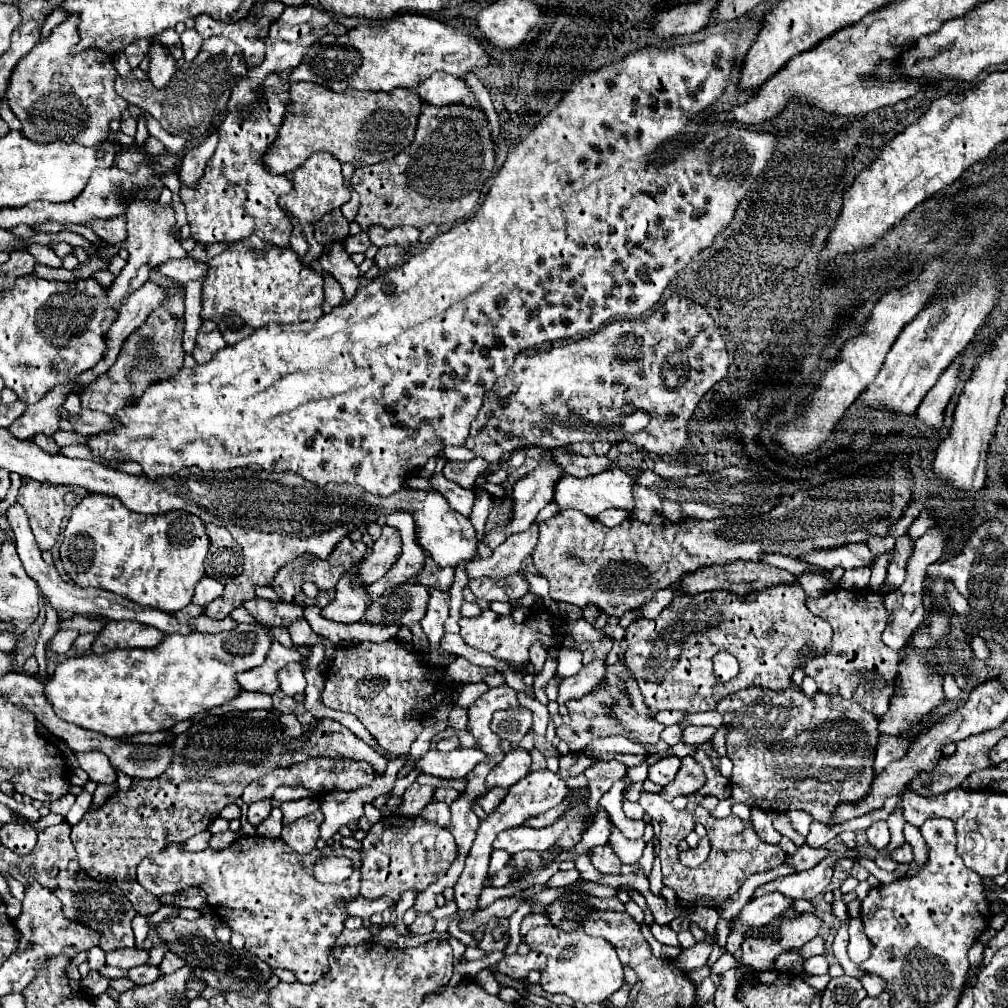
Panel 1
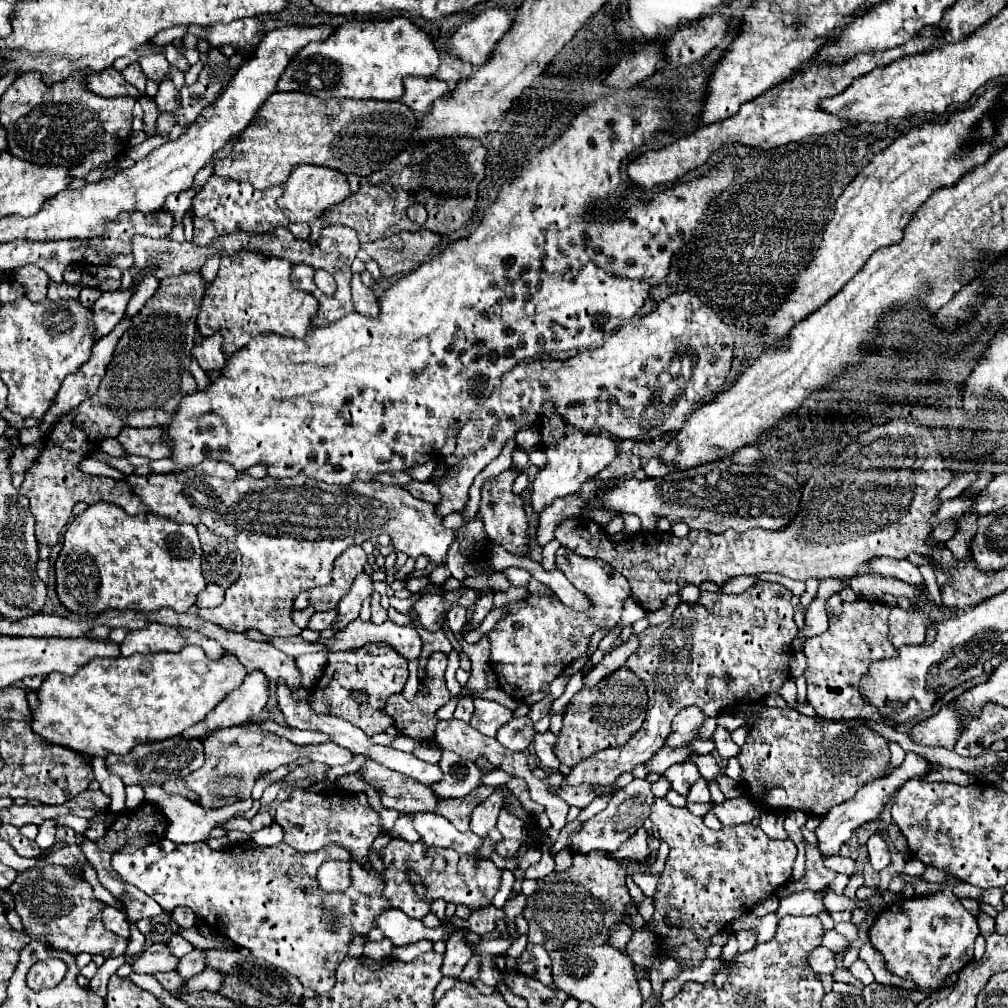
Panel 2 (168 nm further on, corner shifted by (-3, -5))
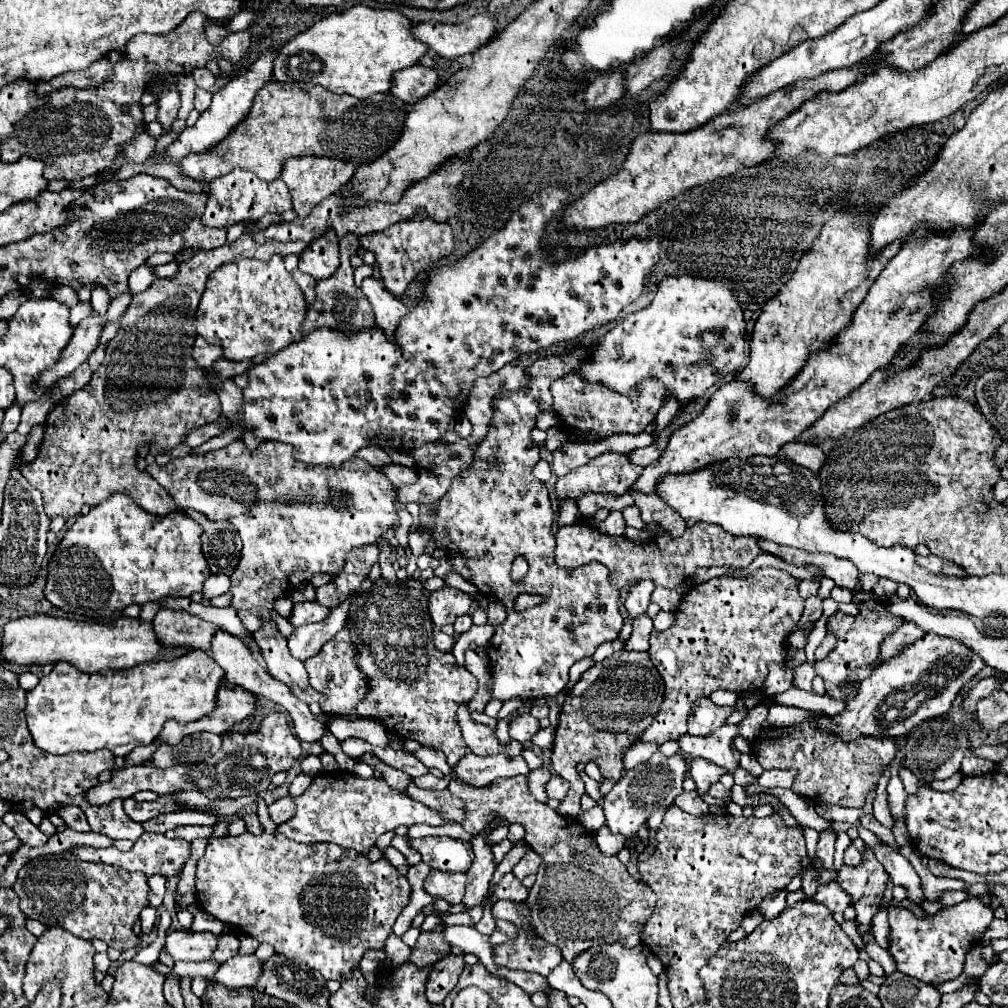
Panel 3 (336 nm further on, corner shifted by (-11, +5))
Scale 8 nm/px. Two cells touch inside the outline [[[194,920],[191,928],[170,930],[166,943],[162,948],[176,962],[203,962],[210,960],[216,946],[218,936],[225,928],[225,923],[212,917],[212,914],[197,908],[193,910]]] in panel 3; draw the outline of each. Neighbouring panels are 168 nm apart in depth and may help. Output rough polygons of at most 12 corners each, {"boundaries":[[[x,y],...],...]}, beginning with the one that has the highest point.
{"boundaries":[[[197,908],[190,932],[221,936],[225,923]],[[170,930],[162,948],[176,962],[210,960],[218,937]]]}

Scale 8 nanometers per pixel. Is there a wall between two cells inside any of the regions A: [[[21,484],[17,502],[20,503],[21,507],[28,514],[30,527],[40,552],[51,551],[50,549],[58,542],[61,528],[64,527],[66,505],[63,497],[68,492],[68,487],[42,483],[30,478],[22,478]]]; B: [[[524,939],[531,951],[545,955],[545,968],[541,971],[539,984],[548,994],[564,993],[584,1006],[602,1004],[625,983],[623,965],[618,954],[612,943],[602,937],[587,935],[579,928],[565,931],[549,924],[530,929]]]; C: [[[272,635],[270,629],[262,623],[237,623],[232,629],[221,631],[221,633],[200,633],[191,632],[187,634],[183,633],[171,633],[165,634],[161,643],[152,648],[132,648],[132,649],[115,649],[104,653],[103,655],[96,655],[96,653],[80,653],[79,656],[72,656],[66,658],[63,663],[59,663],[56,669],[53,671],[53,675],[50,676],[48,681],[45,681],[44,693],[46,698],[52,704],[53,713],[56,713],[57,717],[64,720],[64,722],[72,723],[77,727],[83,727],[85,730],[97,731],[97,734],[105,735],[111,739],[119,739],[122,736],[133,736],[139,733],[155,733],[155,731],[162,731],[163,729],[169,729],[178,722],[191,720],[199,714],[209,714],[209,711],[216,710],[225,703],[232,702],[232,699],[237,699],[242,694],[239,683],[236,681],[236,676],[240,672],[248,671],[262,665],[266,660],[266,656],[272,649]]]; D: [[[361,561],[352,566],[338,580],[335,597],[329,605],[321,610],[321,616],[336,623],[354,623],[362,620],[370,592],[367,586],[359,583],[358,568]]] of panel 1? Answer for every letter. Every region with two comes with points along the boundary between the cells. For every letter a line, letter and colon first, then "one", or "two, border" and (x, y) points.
A: one
B: one
C: one
D: one

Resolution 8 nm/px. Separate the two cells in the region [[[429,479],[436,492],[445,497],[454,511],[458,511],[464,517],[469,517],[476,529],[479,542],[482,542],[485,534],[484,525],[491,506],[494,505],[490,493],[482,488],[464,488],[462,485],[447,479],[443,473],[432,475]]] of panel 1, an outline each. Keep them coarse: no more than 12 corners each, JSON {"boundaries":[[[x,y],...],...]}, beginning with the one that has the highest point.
{"boundaries":[[[443,473],[429,479],[454,511],[470,517],[477,488],[464,488]],[[477,488],[476,504],[470,522],[479,542],[485,534],[484,525],[493,506],[490,493]]]}

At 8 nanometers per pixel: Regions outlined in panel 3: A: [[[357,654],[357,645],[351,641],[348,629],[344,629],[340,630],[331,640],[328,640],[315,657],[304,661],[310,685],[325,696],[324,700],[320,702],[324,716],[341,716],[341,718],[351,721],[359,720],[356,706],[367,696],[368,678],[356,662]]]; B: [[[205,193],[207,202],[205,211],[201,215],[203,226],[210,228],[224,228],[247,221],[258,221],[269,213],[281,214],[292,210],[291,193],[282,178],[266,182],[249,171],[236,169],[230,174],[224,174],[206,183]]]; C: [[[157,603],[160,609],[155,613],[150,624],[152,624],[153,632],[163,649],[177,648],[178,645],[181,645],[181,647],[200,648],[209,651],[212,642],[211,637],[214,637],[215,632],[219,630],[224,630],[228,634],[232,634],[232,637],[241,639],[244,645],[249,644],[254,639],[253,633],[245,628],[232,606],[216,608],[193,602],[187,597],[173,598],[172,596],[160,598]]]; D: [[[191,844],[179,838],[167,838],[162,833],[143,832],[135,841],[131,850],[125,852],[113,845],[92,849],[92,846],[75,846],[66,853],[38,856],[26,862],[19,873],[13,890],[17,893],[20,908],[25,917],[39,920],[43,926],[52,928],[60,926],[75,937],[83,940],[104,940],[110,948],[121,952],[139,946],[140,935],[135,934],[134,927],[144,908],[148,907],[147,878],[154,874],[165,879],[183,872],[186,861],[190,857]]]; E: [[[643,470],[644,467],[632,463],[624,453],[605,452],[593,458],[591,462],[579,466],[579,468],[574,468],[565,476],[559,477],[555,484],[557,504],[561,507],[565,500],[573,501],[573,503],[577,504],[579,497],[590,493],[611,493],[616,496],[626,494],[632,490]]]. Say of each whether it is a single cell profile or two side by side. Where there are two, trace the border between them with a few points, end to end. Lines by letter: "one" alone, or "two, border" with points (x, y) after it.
A: one
B: one
C: two, border (160, 608), (183, 609), (206, 621), (210, 621), (220, 629)
D: two, border (69, 853), (86, 861), (109, 863), (130, 871), (141, 872), (147, 877)
E: one

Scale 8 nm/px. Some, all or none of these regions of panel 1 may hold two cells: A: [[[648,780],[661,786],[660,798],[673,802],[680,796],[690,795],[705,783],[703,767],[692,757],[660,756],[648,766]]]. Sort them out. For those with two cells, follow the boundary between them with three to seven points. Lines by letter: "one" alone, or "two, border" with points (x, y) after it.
A: two, border (681, 759), (675, 774), (661, 787)

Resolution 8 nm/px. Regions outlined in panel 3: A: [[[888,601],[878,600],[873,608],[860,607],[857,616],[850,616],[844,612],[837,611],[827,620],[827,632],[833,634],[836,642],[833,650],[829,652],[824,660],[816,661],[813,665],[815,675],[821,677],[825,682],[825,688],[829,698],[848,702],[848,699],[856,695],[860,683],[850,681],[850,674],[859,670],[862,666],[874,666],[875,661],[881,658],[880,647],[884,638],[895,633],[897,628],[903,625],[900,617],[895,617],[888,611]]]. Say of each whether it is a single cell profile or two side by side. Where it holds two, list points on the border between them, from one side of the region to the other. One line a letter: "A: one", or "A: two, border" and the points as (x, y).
A: one

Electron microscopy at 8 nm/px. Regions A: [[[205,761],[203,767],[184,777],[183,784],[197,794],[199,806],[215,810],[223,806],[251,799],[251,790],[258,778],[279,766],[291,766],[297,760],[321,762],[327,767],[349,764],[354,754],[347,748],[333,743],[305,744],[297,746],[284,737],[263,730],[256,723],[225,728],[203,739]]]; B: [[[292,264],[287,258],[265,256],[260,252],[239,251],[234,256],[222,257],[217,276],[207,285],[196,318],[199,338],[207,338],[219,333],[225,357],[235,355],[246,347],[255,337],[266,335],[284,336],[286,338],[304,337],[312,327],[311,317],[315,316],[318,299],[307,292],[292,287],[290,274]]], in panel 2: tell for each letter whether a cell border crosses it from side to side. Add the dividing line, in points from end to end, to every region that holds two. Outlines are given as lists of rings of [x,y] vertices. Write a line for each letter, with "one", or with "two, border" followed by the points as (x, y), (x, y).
A: one
B: one

